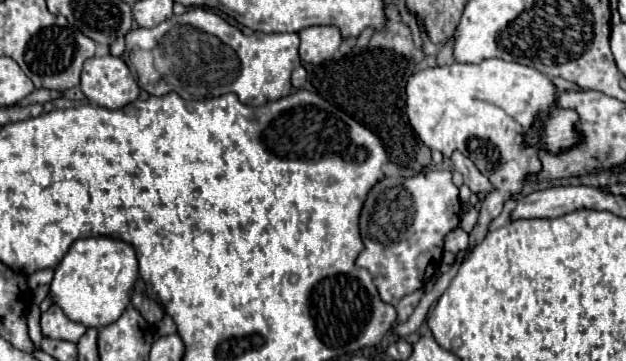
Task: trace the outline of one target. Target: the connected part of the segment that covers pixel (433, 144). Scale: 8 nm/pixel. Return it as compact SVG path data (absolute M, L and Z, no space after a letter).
M485 59L483 63L477 63L477 65L451 63L443 67L431 67L431 69L423 69L415 73L409 79L407 117L413 131L421 137L421 141L431 149L441 151L445 157L449 157L449 153L453 153L455 149L461 151L465 157L469 157L477 165L477 169L485 177L491 179L493 189L487 193L487 197L481 203L479 225L471 233L469 247L475 247L487 235L487 227L491 219L495 219L501 213L503 203L523 191L527 175L539 175L541 161L537 159L537 149L525 143L525 135L535 123L535 119L539 119L541 113L547 113L547 117L539 121L539 133L541 133L539 143L543 145L543 149L547 149L549 153L561 153L581 143L581 131L577 129L577 123L579 123L577 111L559 109L555 107L555 101L557 101L557 87L547 75L543 75L541 71L533 67L527 67L521 63L507 63L503 59Z

